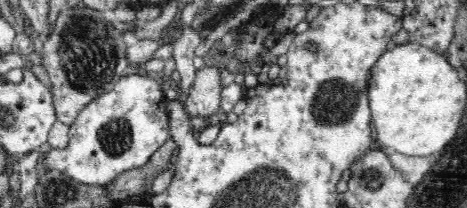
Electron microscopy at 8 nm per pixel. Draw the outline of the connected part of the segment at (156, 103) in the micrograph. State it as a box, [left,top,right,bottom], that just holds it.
[38,72,170,187]

